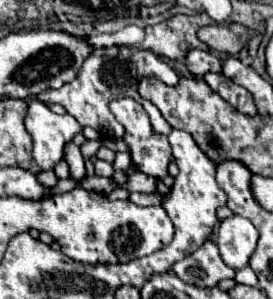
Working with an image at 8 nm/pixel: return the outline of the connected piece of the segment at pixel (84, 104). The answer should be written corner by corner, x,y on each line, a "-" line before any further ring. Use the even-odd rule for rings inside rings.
112,46
112,48
98,48
94,50
86,62
82,64
82,70
80,74
64,84
62,88
58,90
46,90
42,92
40,96
36,96
40,102
44,104
62,104
66,108
66,112
70,116
74,116
82,126
92,126
94,130
98,130
104,138
122,138
124,136
124,126
114,118
114,114
108,110
108,104
110,100
116,100
116,98
134,98
136,102
140,102
144,106
144,110
148,112
150,116
150,122
152,122
152,128
160,134
168,134
170,132
170,126
166,124
164,116
160,114
160,110
150,102
150,100
144,100
140,94
138,94
138,82
144,78
144,76
154,76
170,86
176,86
178,82
178,76
176,72
154,52
150,50
136,50
136,48
124,48
124,46

